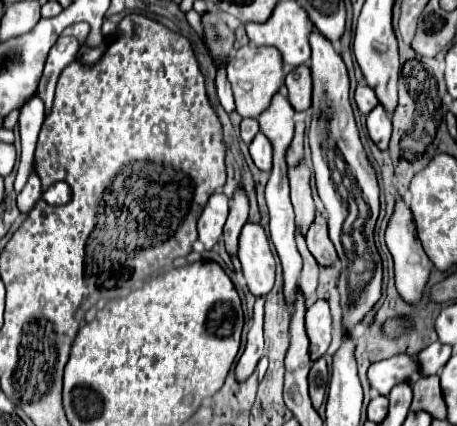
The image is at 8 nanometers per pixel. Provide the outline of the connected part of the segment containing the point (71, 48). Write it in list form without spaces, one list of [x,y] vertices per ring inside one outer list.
[[[61,36],[55,46],[49,50],[47,62],[45,62],[45,70],[37,88],[37,96],[43,100],[45,104],[45,116],[49,116],[51,108],[53,108],[53,94],[55,94],[55,82],[61,74],[61,70],[71,64],[77,58],[79,52],[79,42],[73,36]]]

